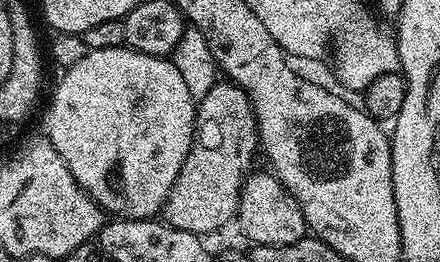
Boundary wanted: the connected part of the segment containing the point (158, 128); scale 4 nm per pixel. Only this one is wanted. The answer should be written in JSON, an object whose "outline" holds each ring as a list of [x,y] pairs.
{"outline":[[[124,44],[117,48],[101,48],[100,50],[88,50],[77,64],[66,67],[62,71],[63,79],[55,86],[55,95],[51,98],[51,107],[47,110],[47,134],[46,141],[53,144],[53,148],[65,160],[69,172],[77,180],[77,184],[86,192],[96,204],[108,215],[115,218],[149,218],[154,219],[160,213],[173,188],[173,180],[177,180],[177,172],[181,172],[181,164],[185,164],[185,156],[191,147],[191,140],[195,137],[195,112],[197,100],[189,96],[189,87],[177,72],[174,61],[170,57],[158,58],[149,56],[145,52],[132,50]]]}

